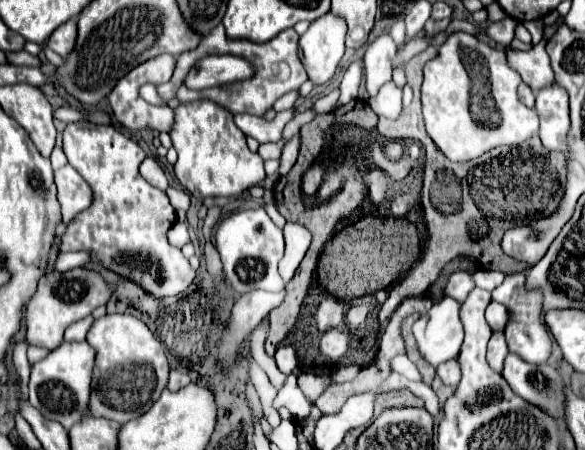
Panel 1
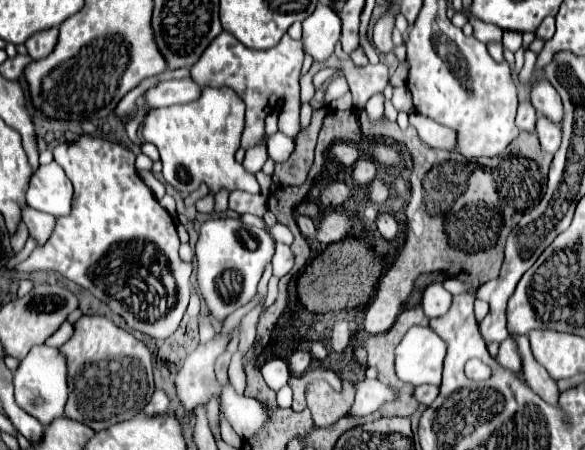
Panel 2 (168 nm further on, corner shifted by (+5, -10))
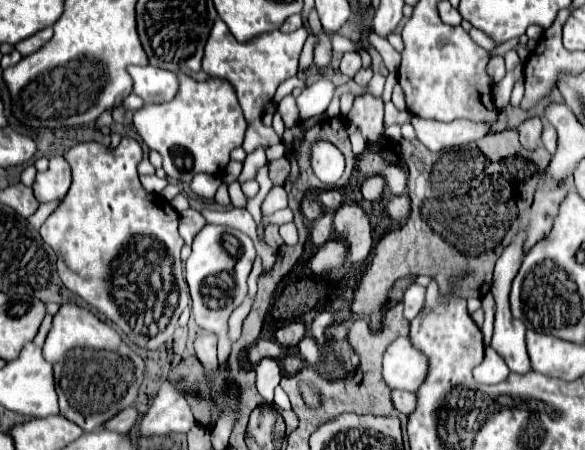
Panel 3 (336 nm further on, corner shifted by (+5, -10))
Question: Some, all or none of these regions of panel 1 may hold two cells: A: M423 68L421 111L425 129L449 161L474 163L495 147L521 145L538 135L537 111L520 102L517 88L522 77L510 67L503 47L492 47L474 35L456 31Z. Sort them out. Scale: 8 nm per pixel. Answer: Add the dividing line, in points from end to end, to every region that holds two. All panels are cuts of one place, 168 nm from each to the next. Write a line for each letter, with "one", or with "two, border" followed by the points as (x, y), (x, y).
A: one

